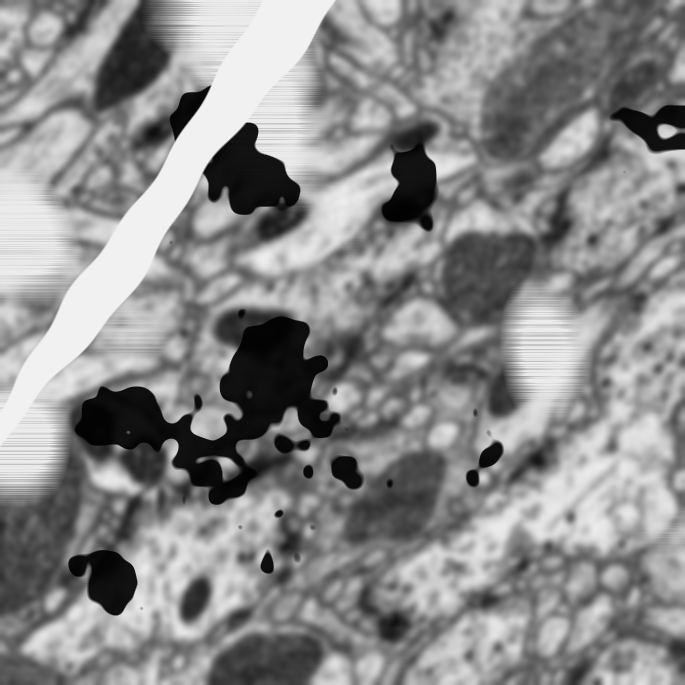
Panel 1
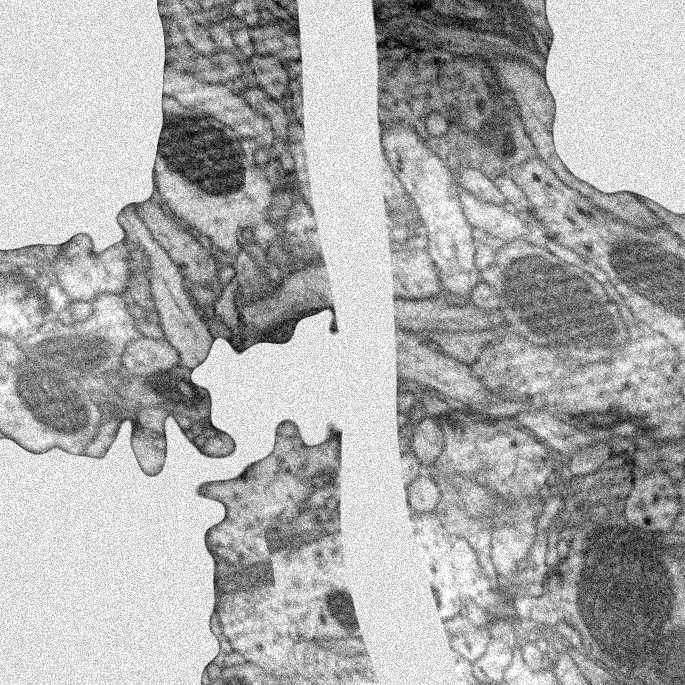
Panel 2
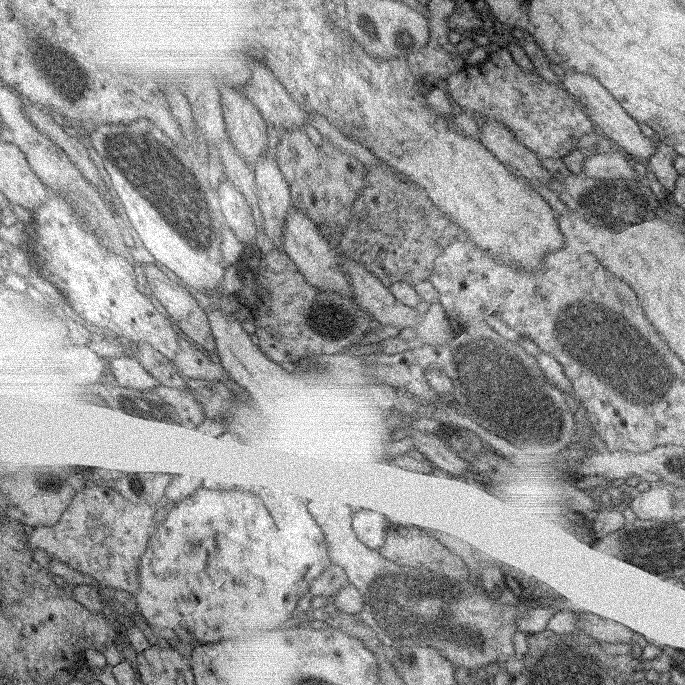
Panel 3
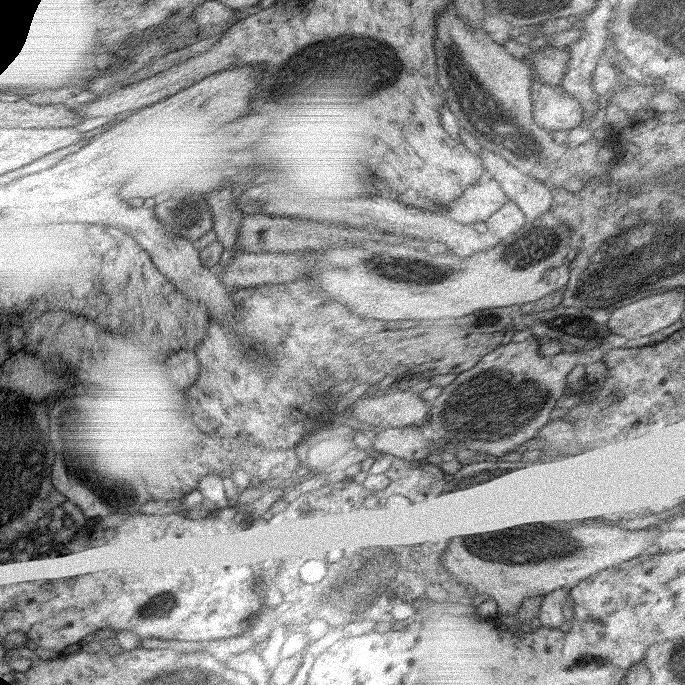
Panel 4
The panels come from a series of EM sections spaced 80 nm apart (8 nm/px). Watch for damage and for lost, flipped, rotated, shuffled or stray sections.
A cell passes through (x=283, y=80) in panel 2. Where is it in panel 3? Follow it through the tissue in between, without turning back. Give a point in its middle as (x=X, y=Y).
(x=244, y=124)

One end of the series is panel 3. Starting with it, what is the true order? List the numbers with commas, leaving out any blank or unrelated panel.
3, 2, 4, 1

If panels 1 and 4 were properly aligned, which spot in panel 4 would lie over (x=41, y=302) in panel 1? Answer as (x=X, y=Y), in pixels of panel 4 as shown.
(x=91, y=294)

